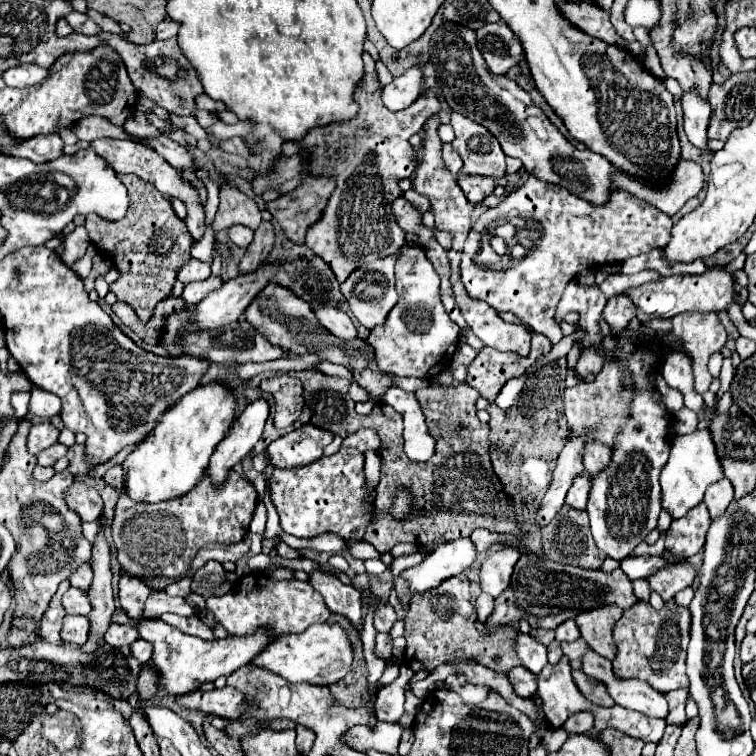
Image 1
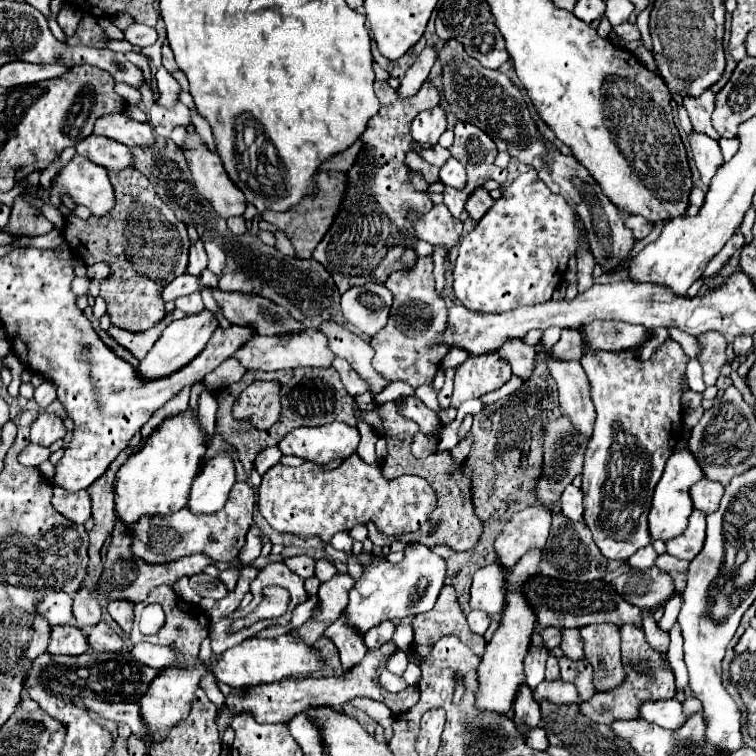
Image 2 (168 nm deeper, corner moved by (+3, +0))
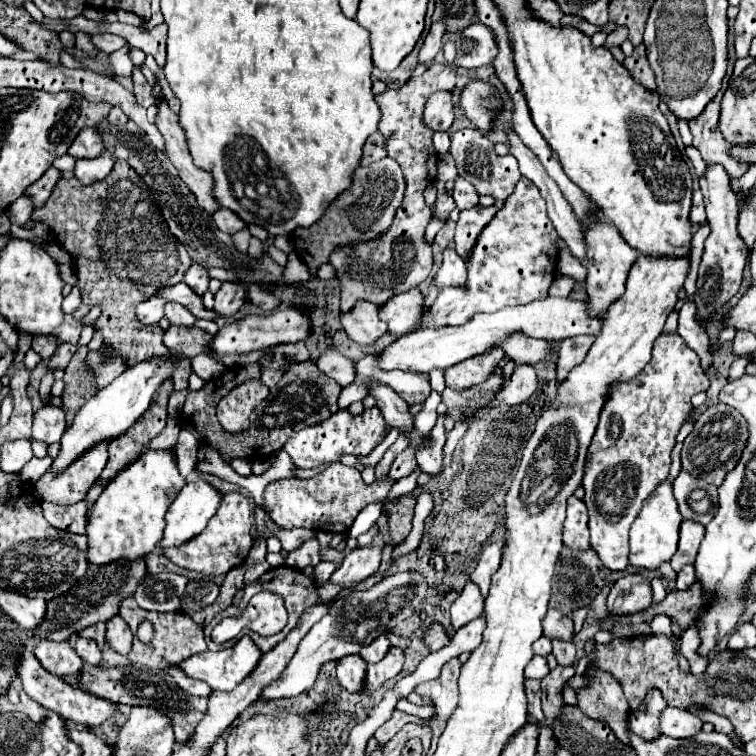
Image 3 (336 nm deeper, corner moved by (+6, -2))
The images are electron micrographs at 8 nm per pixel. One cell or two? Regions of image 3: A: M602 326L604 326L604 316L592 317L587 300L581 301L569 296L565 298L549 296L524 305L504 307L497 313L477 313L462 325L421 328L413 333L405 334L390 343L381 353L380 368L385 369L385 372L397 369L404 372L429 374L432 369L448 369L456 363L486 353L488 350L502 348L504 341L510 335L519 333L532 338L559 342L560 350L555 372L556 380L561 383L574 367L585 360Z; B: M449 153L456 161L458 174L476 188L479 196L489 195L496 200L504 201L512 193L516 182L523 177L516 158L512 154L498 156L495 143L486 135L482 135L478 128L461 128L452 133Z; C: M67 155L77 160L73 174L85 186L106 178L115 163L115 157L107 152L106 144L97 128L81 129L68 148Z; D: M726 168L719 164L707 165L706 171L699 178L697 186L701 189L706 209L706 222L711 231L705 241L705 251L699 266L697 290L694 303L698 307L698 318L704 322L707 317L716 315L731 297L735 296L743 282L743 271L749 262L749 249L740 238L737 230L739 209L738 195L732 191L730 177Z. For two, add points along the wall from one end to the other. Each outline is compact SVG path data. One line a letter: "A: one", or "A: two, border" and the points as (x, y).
A: two, border (595, 336), (583, 333), (564, 338), (559, 342)
B: one
C: two, border (106, 152), (101, 152), (92, 158), (76, 159)
D: one

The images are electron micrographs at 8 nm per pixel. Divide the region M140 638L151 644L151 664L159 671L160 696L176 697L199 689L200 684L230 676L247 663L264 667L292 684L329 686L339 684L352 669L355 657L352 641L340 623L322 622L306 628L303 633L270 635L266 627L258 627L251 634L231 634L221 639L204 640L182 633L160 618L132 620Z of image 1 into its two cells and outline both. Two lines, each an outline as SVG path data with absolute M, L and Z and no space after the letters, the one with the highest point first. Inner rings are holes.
M143 618L132 620L132 626L138 631L140 638L151 644L153 650L151 664L159 671L160 696L176 697L199 689L200 684L216 681L218 677L230 676L241 665L251 663L269 643L277 636L270 635L266 627L258 627L251 634L231 634L221 639L204 640L200 637L182 633L171 627L160 618Z
M322 622L306 628L303 633L277 636L251 664L264 667L292 684L329 686L339 684L352 669L355 657L352 641L340 623Z

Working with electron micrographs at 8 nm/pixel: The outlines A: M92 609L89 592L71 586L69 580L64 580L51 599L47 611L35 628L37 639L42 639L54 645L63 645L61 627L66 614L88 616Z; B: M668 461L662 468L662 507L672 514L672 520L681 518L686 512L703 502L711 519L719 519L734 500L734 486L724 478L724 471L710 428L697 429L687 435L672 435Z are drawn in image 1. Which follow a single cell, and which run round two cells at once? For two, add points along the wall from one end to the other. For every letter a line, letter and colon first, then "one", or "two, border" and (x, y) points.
A: two, border (70, 585), (61, 597), (61, 605), (66, 613)
B: two, border (723, 478), (715, 480), (704, 491), (703, 501)

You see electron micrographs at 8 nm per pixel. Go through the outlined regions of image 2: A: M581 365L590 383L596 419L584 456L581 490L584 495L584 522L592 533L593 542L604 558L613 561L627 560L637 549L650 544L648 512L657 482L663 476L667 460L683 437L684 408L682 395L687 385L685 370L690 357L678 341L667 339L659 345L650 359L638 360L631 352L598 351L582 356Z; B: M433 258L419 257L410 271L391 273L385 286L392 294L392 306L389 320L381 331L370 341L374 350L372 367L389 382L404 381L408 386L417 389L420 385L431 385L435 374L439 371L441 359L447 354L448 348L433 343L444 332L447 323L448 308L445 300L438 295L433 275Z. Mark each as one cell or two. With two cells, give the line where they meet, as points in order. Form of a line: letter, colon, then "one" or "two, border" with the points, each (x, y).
A: one
B: one

